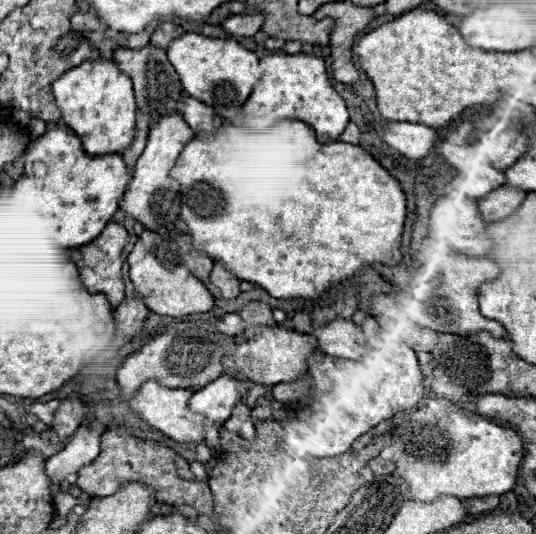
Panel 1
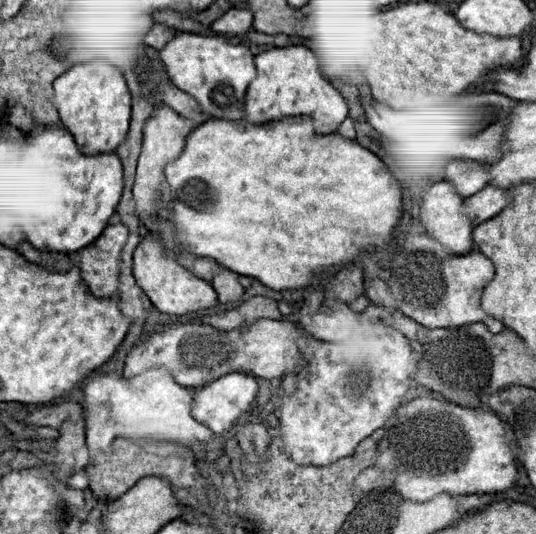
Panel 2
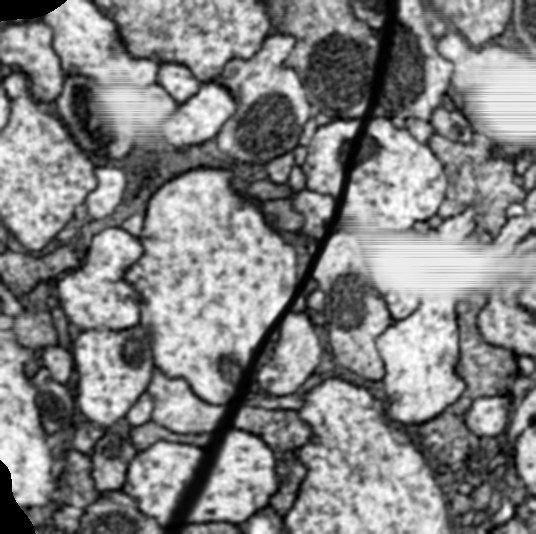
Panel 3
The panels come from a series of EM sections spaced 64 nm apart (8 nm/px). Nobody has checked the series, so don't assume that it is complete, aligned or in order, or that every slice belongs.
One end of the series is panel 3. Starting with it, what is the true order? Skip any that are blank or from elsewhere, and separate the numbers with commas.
3, 2, 1

